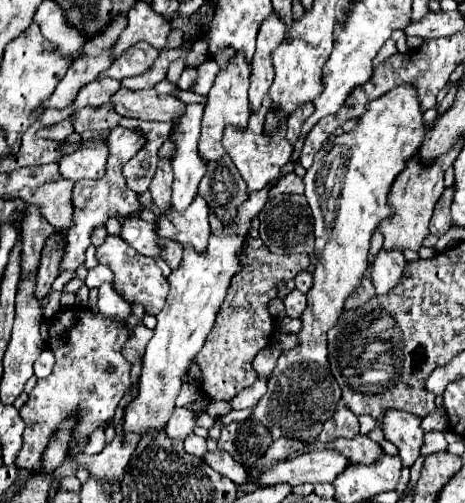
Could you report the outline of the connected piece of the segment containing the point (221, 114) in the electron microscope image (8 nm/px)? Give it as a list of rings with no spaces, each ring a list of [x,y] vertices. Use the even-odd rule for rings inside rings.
[[[236,51],[236,55],[228,61],[226,69],[220,69],[220,73],[214,79],[214,85],[208,93],[204,117],[202,117],[202,131],[198,141],[198,151],[204,161],[220,159],[226,151],[222,147],[222,131],[226,125],[246,127],[250,117],[250,105],[248,105],[248,85],[250,85],[250,61],[246,59],[244,51]]]

